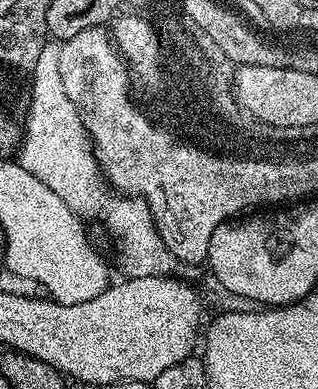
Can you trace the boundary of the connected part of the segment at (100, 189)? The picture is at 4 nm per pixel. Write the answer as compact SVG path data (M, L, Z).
M49 42L45 44L42 54L38 54L36 64L32 68L30 77L30 92L32 88L32 101L28 104L28 120L26 116L26 127L22 132L22 143L18 148L18 162L38 182L46 182L66 206L81 218L87 216L104 216L104 224L108 227L110 235L116 239L116 248L120 251L120 264L124 267L123 275L131 278L133 276L172 276L172 267L178 264L167 244L160 236L160 231L156 229L156 224L152 221L152 211L148 209L143 199L133 198L131 195L124 194L121 200L112 200L108 193L108 188L104 185L105 177L102 175L102 165L94 151L94 145L88 135L88 129L84 126L84 118L80 111L66 98L66 90L62 87L62 74L58 74L58 54L60 44Z

